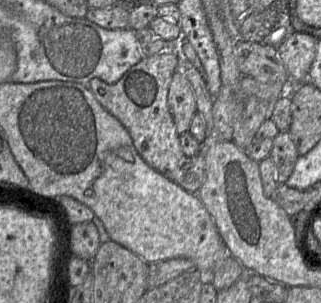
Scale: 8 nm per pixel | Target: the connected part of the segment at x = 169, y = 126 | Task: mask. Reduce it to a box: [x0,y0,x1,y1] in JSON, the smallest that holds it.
[88,45,207,194]

